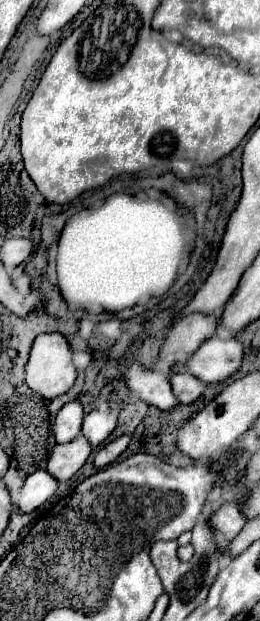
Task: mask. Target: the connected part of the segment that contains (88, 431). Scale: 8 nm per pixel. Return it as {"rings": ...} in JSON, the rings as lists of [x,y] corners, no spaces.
{"rings":[[[90,411],[82,421],[82,435],[90,441],[90,445],[98,447],[108,439],[114,427],[116,427],[116,417],[102,411]]]}

